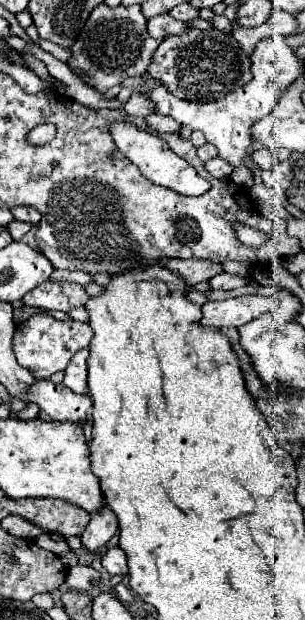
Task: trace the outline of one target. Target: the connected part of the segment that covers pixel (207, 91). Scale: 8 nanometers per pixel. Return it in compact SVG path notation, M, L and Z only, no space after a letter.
M190 28L184 34L168 36L158 46L148 74L164 80L168 90L176 98L190 102L214 102L228 96L232 90L242 88L250 82L250 58L244 54L242 46L228 34L220 30L196 30Z

